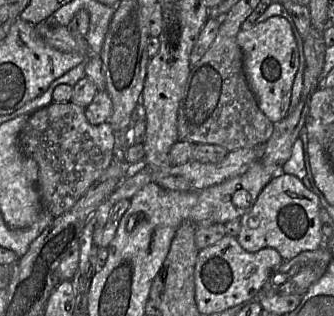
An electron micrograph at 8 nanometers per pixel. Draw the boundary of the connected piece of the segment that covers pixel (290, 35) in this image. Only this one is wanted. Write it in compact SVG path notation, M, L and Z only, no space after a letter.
M271 17L250 29L241 29L237 43L243 52L247 82L259 108L271 122L278 123L289 113L292 86L299 68L299 48L291 25L283 17Z

